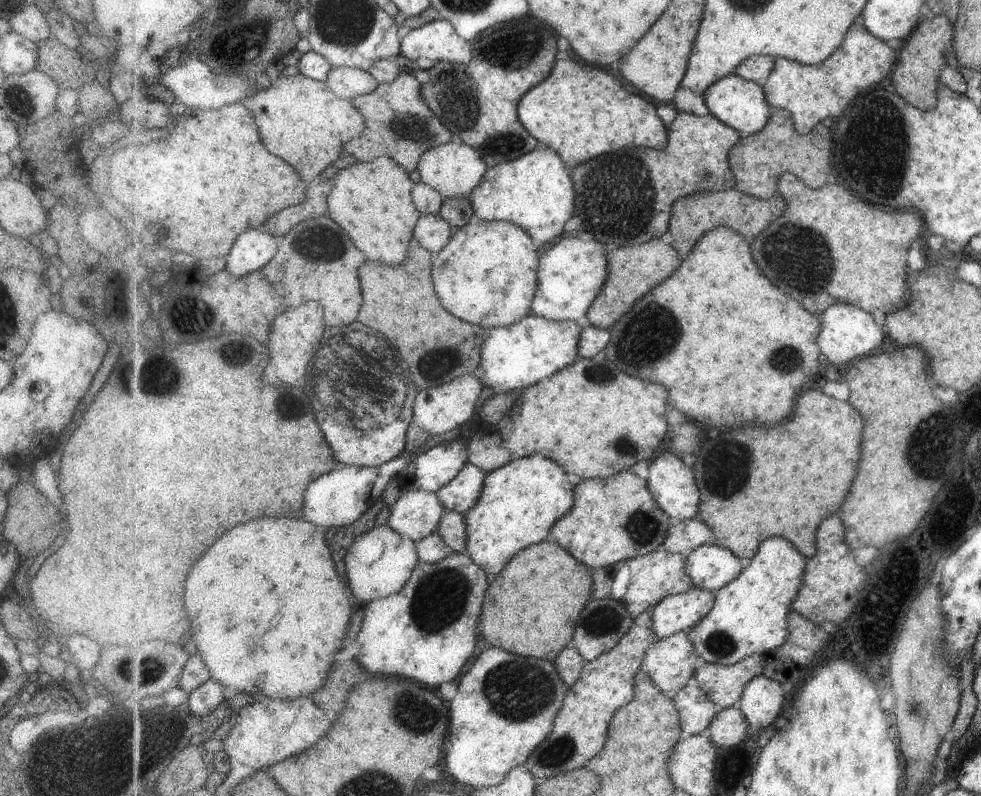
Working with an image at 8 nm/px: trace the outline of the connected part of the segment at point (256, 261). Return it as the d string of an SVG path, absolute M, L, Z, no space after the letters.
M263 229L245 231L235 241L228 254L228 264L225 270L236 277L250 275L264 268L275 258L278 248L277 240L271 233Z

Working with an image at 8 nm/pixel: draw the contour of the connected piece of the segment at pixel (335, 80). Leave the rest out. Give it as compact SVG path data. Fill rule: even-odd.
M333 67L326 83L337 96L349 100L372 93L380 85L371 71L353 67Z

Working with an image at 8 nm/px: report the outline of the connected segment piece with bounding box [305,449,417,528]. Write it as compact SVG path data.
M412 451L401 453L398 457L378 467L358 467L357 465L339 466L339 468L320 476L305 494L305 518L320 528L337 528L357 522L371 505L381 500L389 482L406 472L408 464L417 457Z

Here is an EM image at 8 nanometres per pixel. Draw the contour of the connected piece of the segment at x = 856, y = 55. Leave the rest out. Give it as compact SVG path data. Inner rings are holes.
M859 20L850 28L844 43L835 56L830 56L818 65L804 65L799 61L785 57L776 57L772 75L765 83L767 100L771 106L787 109L797 120L795 126L801 134L811 132L821 120L837 118L845 112L859 94L883 82L891 76L897 61L895 60L896 44L888 43L867 30Z

